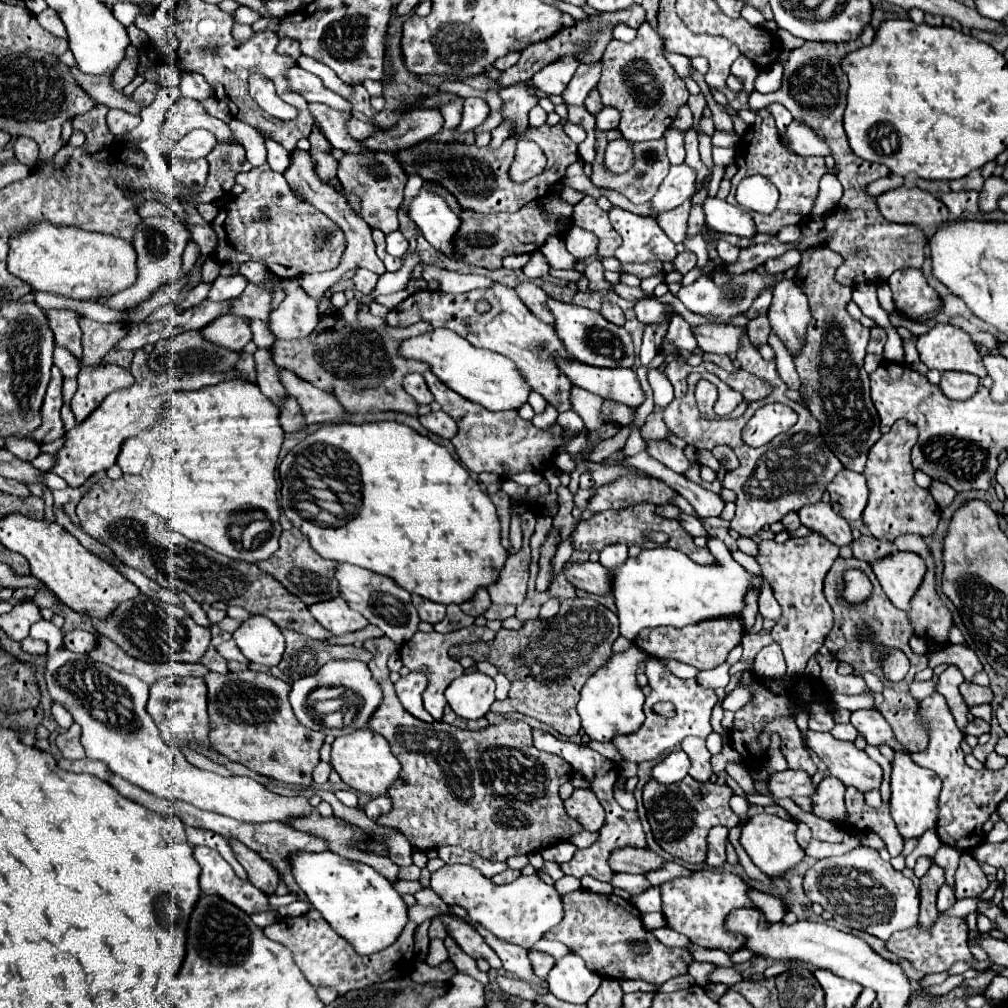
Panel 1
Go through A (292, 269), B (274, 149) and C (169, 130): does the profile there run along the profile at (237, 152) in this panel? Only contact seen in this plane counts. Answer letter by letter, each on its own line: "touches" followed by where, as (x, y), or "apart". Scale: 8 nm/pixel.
A: touches (240, 173)
B: apart
C: touches (228, 143)

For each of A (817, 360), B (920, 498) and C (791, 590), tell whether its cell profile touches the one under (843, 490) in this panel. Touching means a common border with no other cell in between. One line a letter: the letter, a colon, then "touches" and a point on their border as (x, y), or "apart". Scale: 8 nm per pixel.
A: touches (853, 470)
B: touches (868, 494)
C: apart

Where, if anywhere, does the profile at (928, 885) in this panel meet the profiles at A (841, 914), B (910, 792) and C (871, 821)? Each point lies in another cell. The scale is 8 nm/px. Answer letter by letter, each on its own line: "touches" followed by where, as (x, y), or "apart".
A: touches (918, 906)
B: apart
C: apart

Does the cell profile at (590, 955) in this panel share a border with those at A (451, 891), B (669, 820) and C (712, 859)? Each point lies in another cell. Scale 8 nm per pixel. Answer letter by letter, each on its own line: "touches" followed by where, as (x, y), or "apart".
A: touches (561, 918)
B: apart
C: apart

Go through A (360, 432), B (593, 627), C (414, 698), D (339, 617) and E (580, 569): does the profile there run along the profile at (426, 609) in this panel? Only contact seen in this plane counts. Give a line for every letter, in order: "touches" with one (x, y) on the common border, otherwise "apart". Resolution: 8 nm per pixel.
A: touches (429, 600)
B: apart
C: apart
D: apart
E: apart

